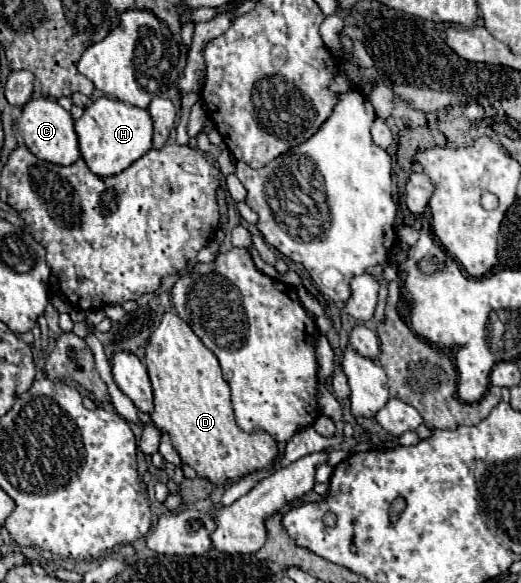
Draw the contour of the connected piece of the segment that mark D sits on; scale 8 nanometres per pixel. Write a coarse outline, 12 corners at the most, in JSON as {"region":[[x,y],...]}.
{"region":[[173,312],[145,346],[151,420],[213,484],[273,464],[215,354]]}

